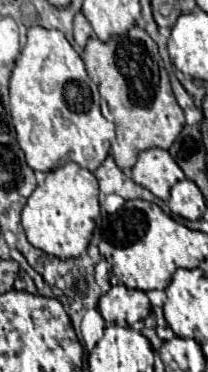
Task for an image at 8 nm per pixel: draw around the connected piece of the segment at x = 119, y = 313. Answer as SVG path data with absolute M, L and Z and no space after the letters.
M114 285L106 295L100 297L98 309L102 317L116 325L132 325L142 321L150 313L150 301L144 291Z

